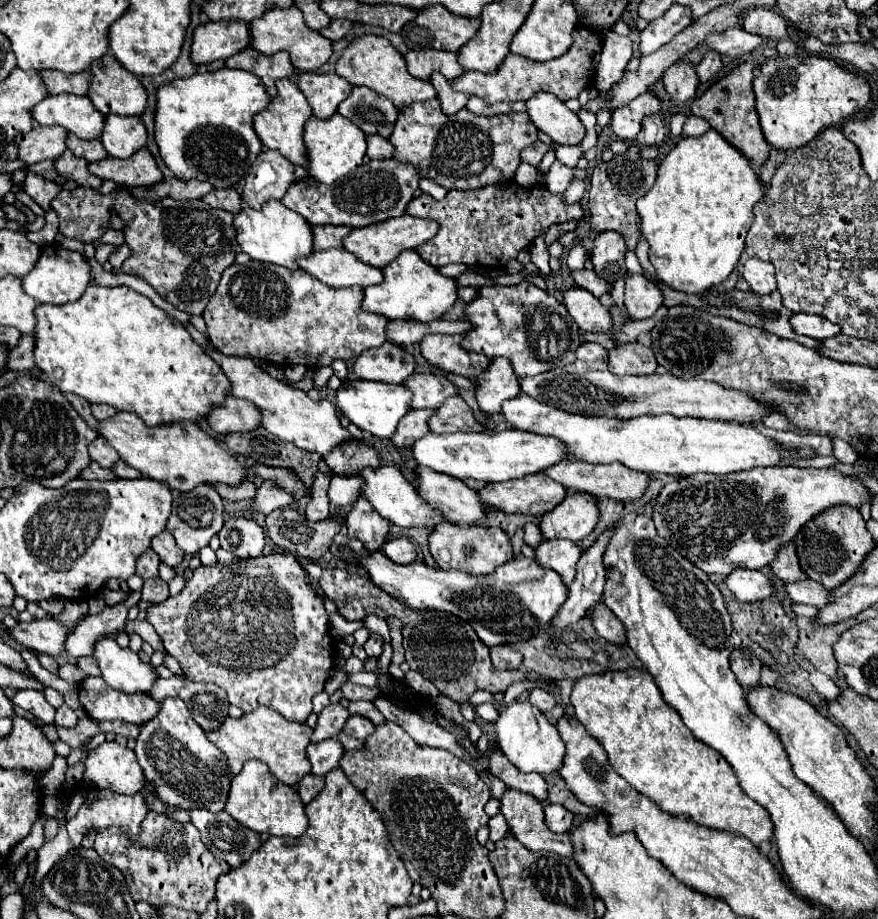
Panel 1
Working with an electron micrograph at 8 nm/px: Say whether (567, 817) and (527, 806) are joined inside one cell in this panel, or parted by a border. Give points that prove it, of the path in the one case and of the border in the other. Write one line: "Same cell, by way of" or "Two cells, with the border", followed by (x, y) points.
Two cells, with the border (544, 803), (544, 821), (545, 824), (548, 826), (548, 829), (550, 829), (550, 831), (552, 831), (552, 833), (555, 833), (556, 835), (570, 833)

